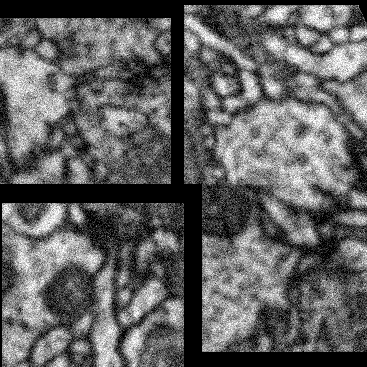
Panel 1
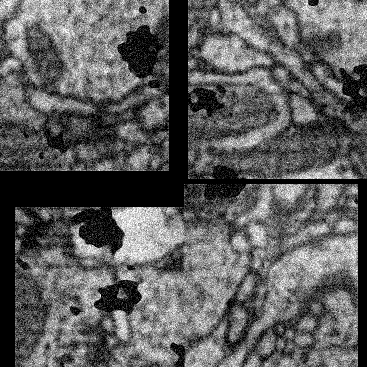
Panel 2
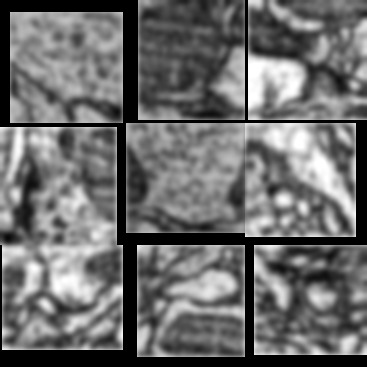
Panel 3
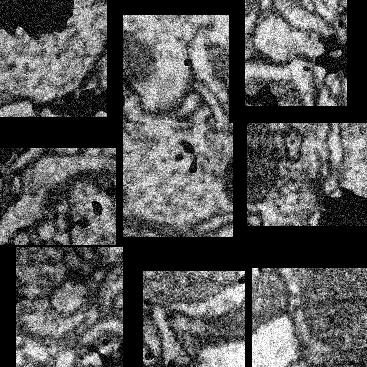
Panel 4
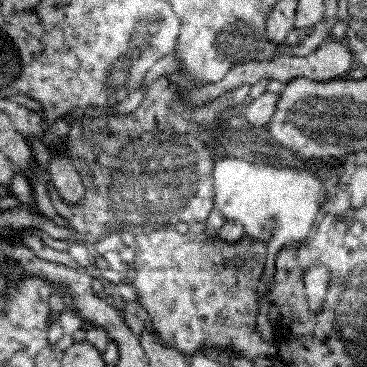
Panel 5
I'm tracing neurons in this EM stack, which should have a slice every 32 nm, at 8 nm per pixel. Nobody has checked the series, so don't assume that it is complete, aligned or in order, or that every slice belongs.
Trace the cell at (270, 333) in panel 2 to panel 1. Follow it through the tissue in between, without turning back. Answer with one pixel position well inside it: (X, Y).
(304, 35)

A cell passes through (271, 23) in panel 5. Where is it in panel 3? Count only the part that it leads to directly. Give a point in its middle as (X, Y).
(168, 251)

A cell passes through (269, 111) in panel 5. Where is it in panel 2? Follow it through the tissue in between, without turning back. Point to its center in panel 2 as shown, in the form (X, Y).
(304, 112)

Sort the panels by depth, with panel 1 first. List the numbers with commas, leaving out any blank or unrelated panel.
1, 5, 4, 3, 2

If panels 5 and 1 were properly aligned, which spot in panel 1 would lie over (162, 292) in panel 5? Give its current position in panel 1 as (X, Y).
(281, 123)

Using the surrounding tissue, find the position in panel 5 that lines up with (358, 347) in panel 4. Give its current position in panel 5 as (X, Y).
(153, 215)

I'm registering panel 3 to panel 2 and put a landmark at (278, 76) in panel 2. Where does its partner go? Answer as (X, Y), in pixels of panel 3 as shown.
(162, 303)

